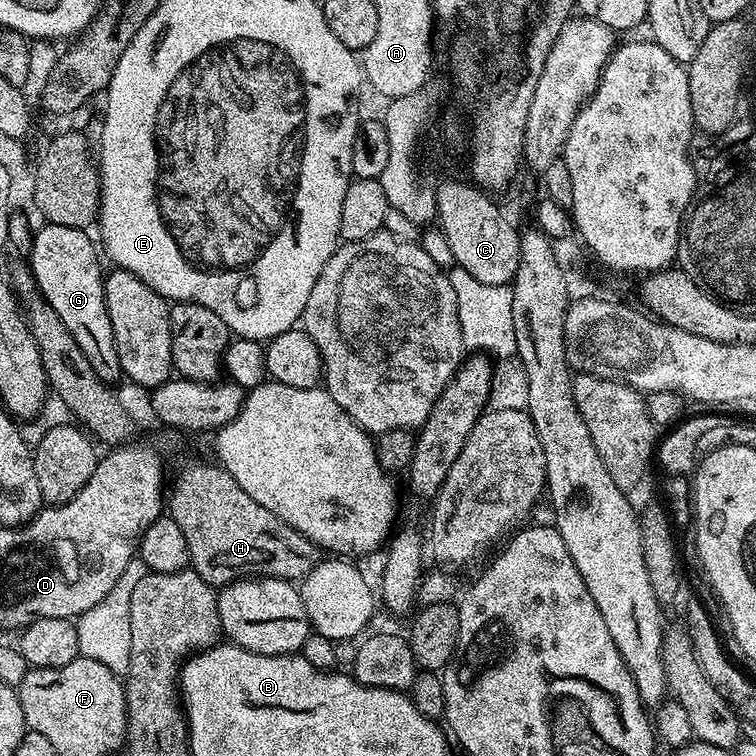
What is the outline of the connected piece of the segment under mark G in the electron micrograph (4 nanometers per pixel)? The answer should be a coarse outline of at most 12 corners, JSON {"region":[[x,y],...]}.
{"region":[[45,223],[30,267],[94,374],[121,379],[98,244]]}

